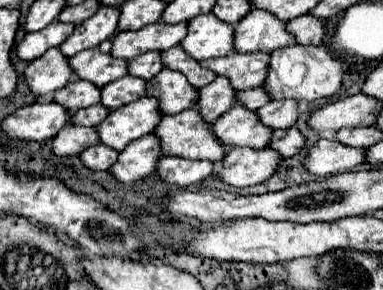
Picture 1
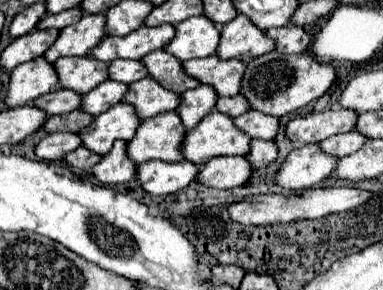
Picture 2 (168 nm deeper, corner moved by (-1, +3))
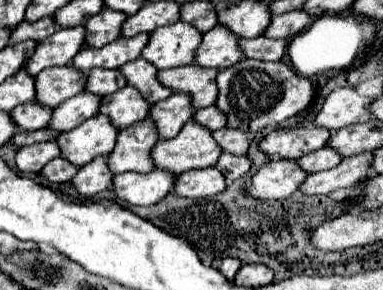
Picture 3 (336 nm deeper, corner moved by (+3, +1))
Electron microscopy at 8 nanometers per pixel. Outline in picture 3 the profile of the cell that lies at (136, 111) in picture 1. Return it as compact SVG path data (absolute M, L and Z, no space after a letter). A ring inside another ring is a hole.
M94 115L72 131L60 133L56 139L60 145L60 155L70 163L82 167L98 155L108 155L116 145L116 135L120 129L112 127L108 115Z

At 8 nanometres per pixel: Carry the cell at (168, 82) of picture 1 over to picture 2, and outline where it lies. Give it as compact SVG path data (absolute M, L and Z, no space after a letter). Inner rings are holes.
M144 77L128 85L122 103L132 105L138 119L148 119L164 111L174 111L180 103L180 97L168 89L160 89L160 83L156 83L152 77Z

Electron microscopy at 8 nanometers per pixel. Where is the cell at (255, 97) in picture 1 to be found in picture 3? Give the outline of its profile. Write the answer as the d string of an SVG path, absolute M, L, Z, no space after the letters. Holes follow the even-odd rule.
M212 105L212 107L198 109L194 113L194 121L200 123L200 125L204 125L204 127L208 127L210 131L216 131L216 129L220 129L220 127L226 125L226 115L218 107Z

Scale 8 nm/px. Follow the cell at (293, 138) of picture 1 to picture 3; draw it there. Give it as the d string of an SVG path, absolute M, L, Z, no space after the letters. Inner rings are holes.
M224 151L220 157L222 157L222 159L216 163L216 167L222 171L222 175L224 175L228 181L240 179L240 177L246 175L246 173L250 171L250 167L252 167L252 161L250 161L248 155L236 157L236 155Z

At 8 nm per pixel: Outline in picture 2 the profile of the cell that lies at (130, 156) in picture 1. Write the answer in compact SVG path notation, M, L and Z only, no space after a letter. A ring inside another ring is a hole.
M116 141L110 153L106 153L96 167L92 167L92 175L102 183L102 185L118 185L118 183L128 183L134 179L136 173L136 163L128 161L128 155L124 155L124 141Z

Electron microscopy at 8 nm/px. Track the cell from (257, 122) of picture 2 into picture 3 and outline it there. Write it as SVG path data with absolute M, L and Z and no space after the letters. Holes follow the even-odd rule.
M222 127L218 131L214 131L214 139L220 143L220 147L224 151L230 151L234 155L246 155L250 149L250 135L248 131L242 129L234 129L234 127Z

